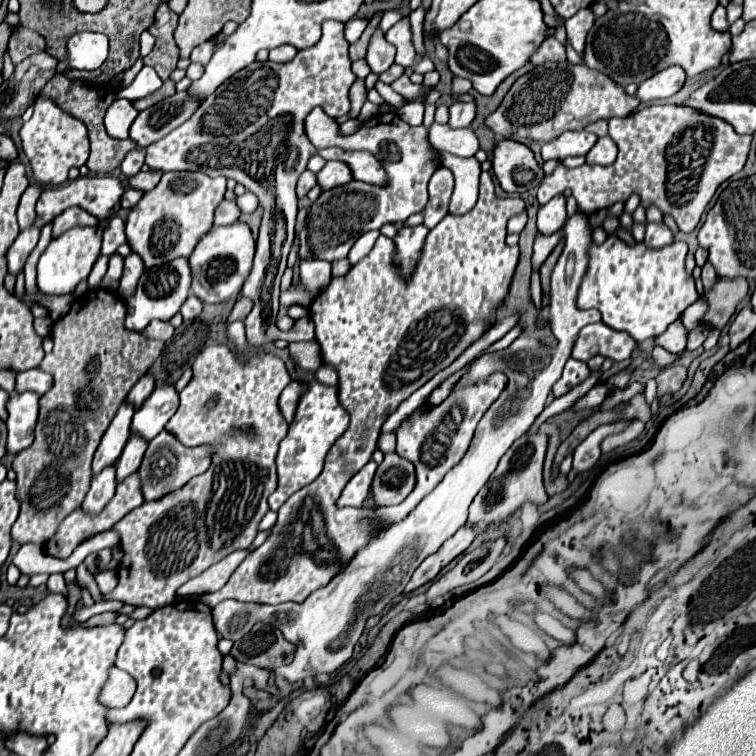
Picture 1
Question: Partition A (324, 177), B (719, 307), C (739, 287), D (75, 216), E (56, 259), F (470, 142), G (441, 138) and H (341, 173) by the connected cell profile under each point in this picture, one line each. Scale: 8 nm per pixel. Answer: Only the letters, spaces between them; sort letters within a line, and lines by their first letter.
A H
B C
D
E
F G

